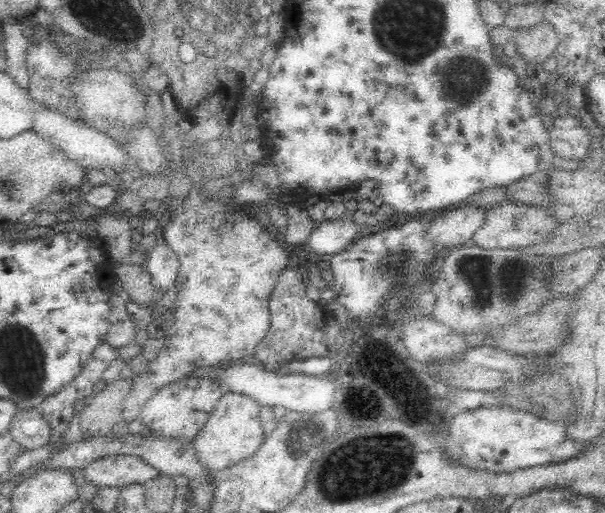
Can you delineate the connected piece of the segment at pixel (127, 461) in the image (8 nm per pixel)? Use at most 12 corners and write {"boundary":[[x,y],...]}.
{"boundary":[[136,456],[84,467],[96,487],[143,485],[162,474]]}

